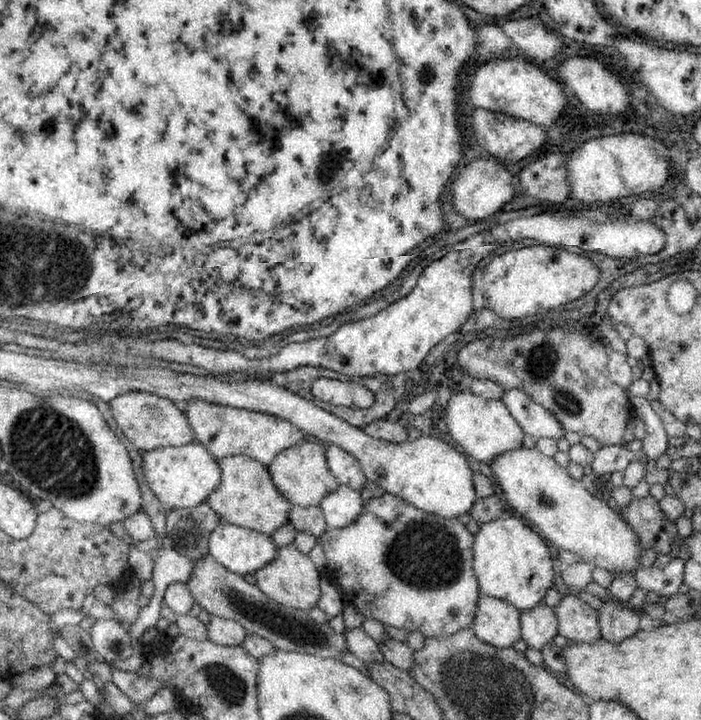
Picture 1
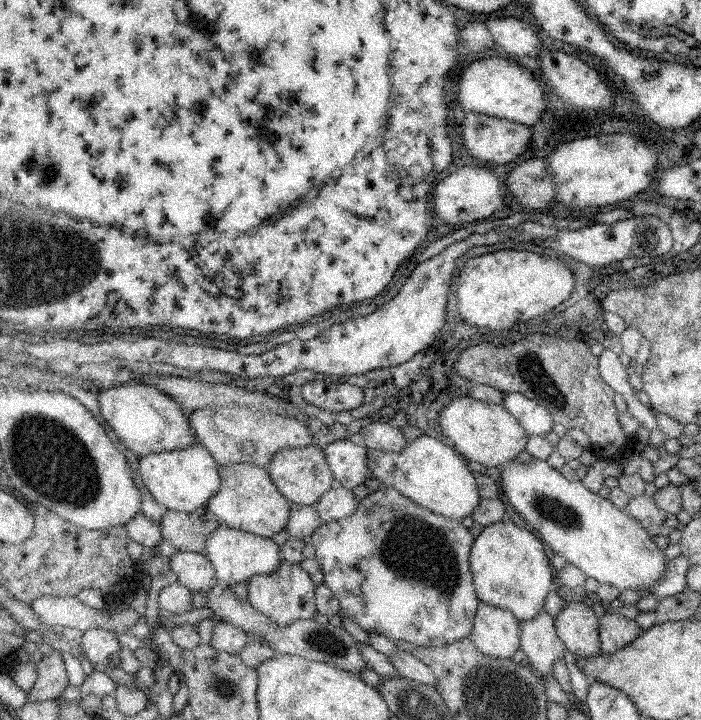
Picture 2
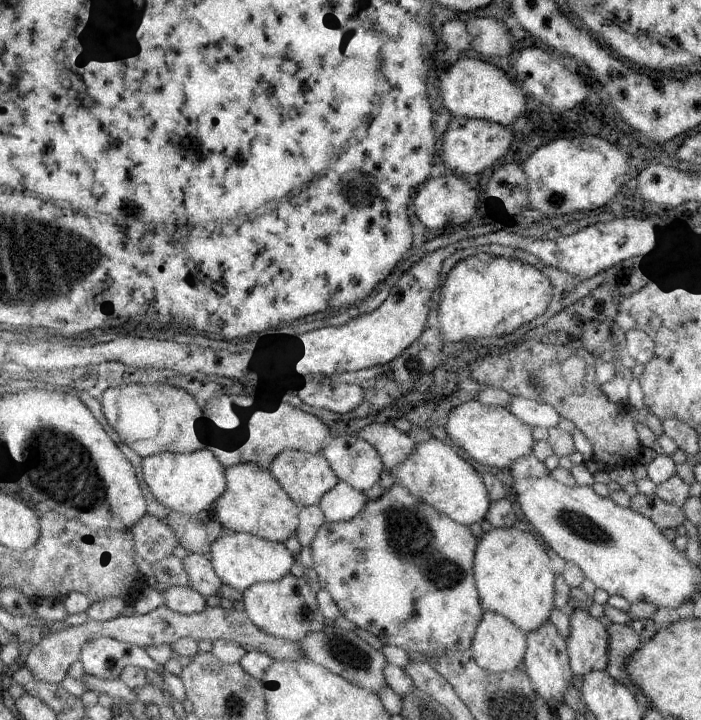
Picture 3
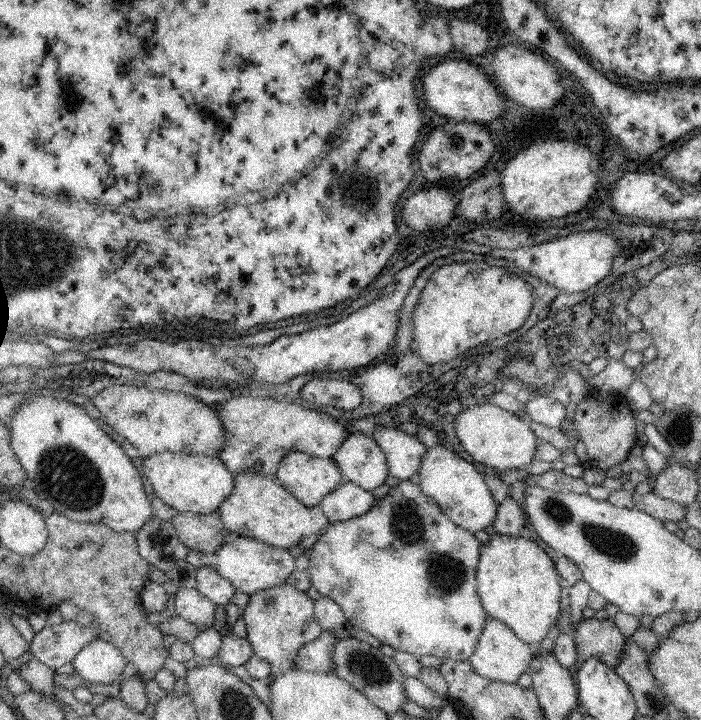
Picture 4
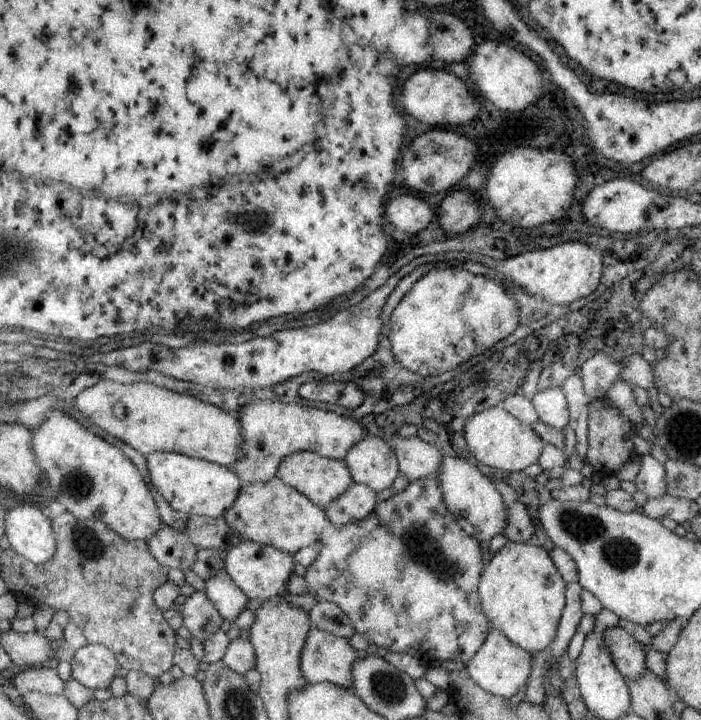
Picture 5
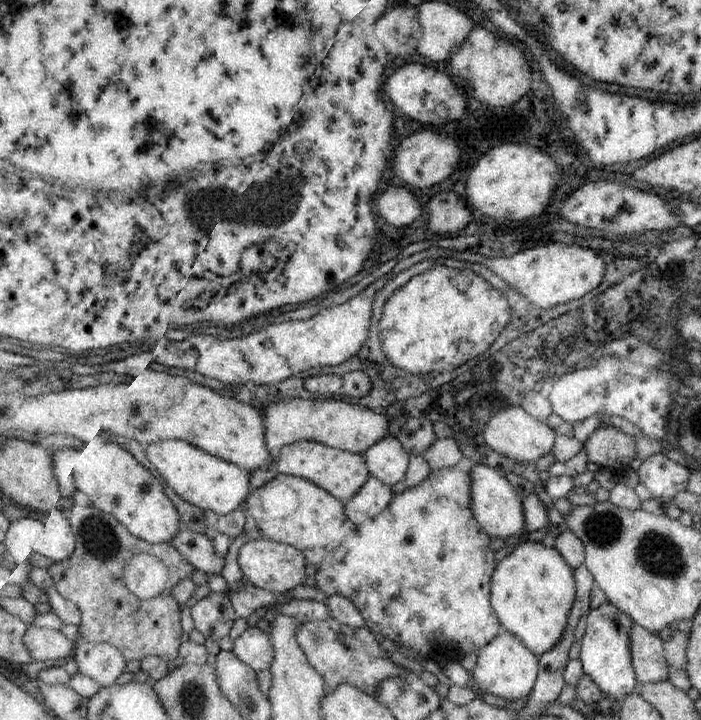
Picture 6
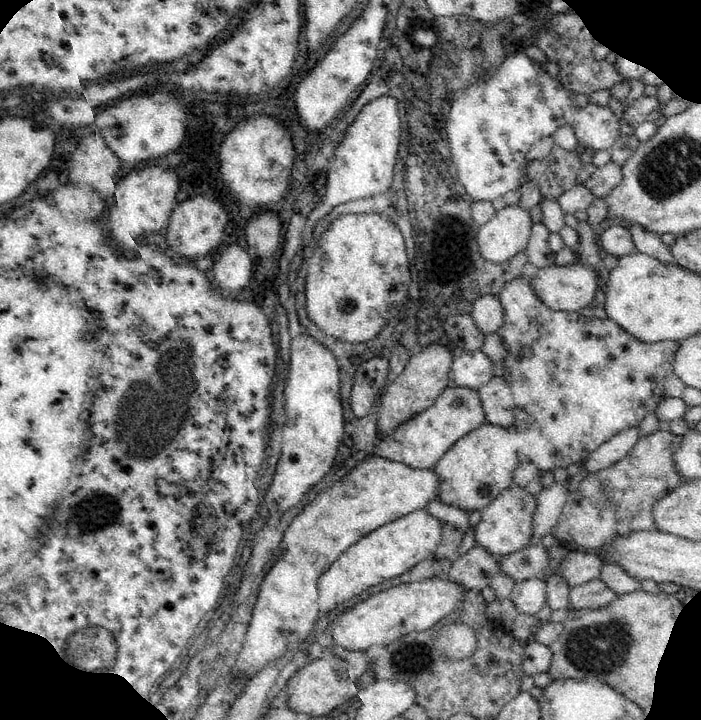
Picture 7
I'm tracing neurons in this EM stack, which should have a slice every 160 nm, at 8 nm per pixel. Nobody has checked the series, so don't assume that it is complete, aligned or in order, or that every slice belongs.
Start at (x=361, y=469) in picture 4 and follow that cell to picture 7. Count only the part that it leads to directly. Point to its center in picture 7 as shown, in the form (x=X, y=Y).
(x=471, y=371)

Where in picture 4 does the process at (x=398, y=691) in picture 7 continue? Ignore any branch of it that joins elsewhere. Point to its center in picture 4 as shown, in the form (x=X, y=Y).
(x=19, y=528)

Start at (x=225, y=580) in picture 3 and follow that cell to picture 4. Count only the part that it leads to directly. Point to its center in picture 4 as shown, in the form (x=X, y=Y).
(x=249, y=566)

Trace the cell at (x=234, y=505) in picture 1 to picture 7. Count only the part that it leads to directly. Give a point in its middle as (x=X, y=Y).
(x=473, y=472)

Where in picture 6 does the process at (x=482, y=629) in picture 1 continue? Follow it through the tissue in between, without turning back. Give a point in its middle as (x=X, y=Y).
(x=505, y=667)

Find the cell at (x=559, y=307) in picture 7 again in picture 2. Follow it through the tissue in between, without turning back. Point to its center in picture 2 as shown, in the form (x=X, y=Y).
(x=431, y=475)

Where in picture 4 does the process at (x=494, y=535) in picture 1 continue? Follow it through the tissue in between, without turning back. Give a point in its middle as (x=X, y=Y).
(x=517, y=583)

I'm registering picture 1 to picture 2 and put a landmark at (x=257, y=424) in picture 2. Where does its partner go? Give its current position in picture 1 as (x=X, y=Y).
(x=265, y=424)

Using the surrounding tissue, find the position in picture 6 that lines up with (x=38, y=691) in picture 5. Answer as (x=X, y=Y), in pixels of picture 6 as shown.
(x=44, y=683)

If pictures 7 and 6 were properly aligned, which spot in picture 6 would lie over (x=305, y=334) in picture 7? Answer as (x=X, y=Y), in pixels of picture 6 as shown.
(x=355, y=305)

